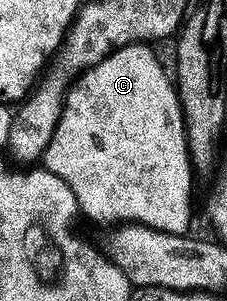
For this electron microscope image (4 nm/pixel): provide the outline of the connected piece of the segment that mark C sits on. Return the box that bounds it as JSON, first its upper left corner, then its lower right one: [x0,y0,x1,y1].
[43,45,195,235]

